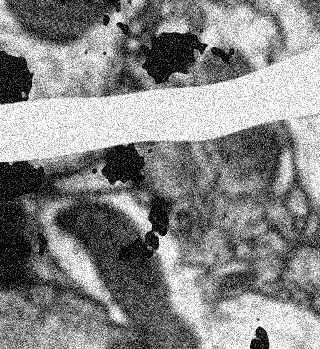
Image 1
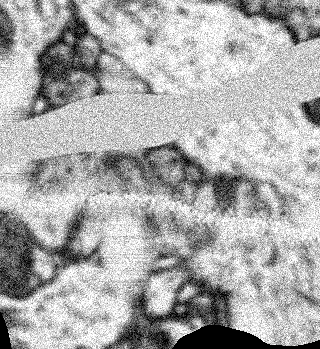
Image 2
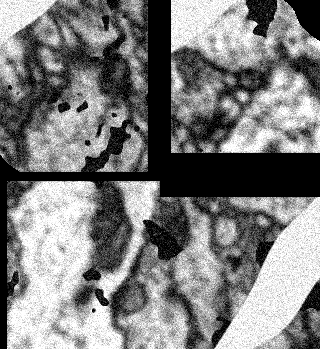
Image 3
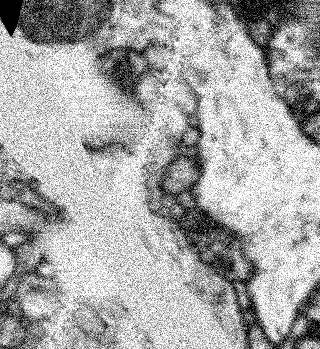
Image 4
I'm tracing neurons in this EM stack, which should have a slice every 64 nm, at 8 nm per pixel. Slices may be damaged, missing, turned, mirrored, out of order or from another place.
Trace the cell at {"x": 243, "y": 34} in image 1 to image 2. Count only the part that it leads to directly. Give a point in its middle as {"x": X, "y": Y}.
{"x": 51, "y": 223}

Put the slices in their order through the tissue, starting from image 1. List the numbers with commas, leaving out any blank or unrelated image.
1, 3, 2, 4

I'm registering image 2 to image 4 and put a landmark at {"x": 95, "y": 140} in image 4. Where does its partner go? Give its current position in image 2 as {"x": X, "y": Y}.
{"x": 84, "y": 159}

